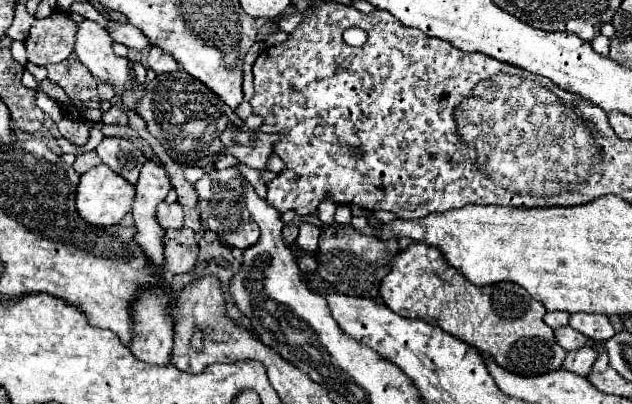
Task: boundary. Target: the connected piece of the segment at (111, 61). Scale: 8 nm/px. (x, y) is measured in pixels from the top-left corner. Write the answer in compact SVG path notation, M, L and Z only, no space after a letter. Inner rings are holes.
M83 19L81 23L77 23L75 55L91 71L93 77L99 77L99 79L105 79L111 85L117 85L121 89L121 95L123 95L123 105L127 109L135 111L135 103L145 95L145 87L137 85L135 91L129 89L131 87L131 75L129 75L129 69L127 69L127 59L121 59L113 53L113 39L109 37L109 33L101 25L97 25L95 21L89 21L89 19Z

